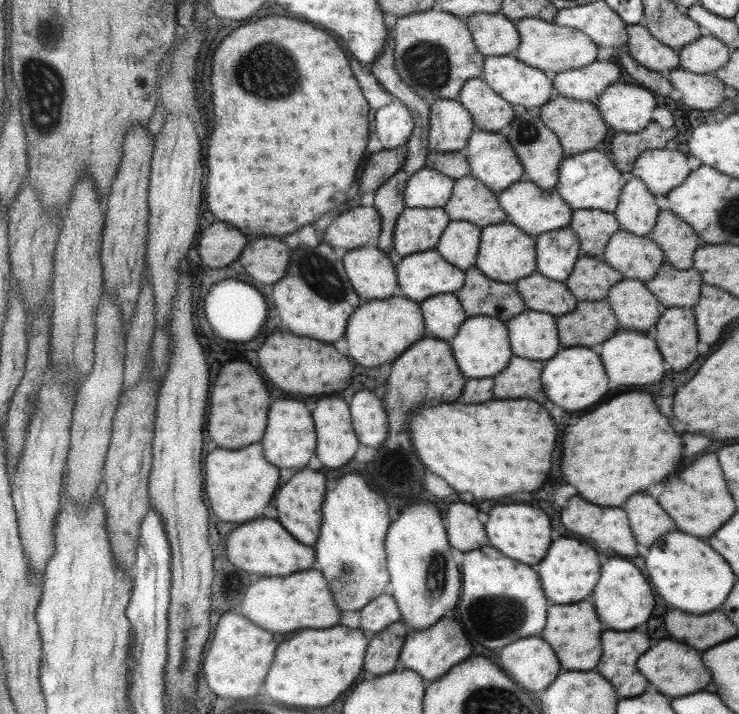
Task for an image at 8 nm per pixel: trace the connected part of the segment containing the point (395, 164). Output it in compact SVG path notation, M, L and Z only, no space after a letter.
M405 145L392 149L382 149L377 154L371 154L361 176L359 176L359 180L361 180L359 194L375 191L385 181L389 180L389 177L401 168L405 154L407 154Z

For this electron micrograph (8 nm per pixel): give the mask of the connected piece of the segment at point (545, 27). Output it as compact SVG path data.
M529 17L516 20L515 28L519 33L519 42L514 52L516 59L522 64L537 68L551 80L559 72L588 66L597 56L597 45L589 39L589 36L575 28Z

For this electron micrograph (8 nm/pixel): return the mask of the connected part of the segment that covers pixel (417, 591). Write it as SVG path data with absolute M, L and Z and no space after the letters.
M415 502L395 516L385 535L388 591L395 599L401 618L415 630L435 624L443 614L455 608L461 595L461 571L455 564L442 517L433 504Z

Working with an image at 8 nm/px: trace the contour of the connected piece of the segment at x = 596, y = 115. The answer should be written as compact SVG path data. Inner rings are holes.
M556 94L540 107L540 112L542 123L557 135L565 157L594 149L607 136L608 126L603 122L597 106L587 100L575 100Z

